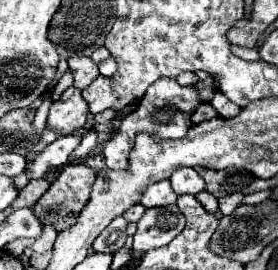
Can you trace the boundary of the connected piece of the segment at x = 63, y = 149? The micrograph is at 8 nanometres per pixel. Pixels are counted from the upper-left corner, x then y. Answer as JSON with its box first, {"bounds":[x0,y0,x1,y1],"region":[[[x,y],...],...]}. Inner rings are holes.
{"bounds":[30,134,82,180],"region":[[[70,134],[70,136],[60,136],[56,142],[48,144],[40,152],[40,156],[34,158],[34,162],[30,166],[30,178],[32,180],[34,178],[42,178],[48,170],[66,166],[70,162],[70,154],[80,144],[80,140],[82,140],[80,134]]]}

